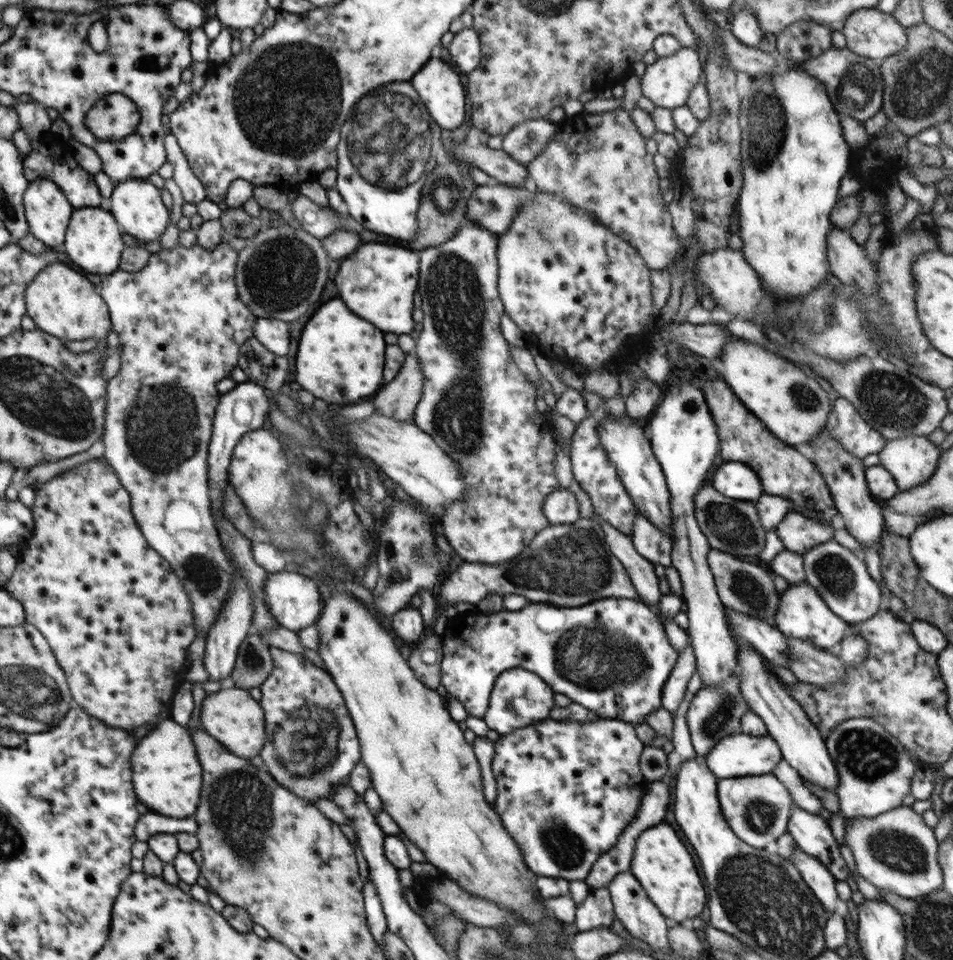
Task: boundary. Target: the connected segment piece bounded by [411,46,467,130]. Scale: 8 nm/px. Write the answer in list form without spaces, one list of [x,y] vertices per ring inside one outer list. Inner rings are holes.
[[[435,46],[432,49],[430,60],[412,77],[413,87],[426,105],[427,112],[430,112],[432,120],[443,129],[454,130],[464,122],[466,114],[466,92],[464,86],[456,73],[448,63],[440,58],[442,46]]]

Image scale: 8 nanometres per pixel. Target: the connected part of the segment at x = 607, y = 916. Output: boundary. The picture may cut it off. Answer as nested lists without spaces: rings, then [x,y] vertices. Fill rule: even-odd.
[[[607,887],[591,888],[575,912],[576,928],[580,932],[593,928],[609,928],[614,919],[613,902]]]

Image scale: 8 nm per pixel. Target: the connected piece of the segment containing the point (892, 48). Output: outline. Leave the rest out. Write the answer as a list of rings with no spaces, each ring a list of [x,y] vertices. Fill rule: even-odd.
[[[877,7],[854,11],[841,30],[847,40],[847,48],[854,54],[877,61],[898,55],[902,49],[910,45],[907,28],[902,26],[892,14],[886,14]]]

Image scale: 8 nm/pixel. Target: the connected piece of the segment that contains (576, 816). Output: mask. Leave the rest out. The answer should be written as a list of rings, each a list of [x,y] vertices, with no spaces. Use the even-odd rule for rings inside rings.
[[[600,717],[597,721],[573,721],[572,719],[544,719],[535,721],[534,725],[514,730],[510,734],[501,736],[494,742],[495,756],[491,765],[493,776],[497,782],[497,798],[495,811],[499,814],[504,828],[514,837],[520,847],[526,867],[538,877],[563,878],[564,880],[584,880],[588,877],[592,866],[604,853],[619,841],[624,829],[633,822],[637,810],[640,809],[642,798],[647,792],[648,780],[642,776],[640,758],[645,744],[636,735],[636,725],[618,719]]]

